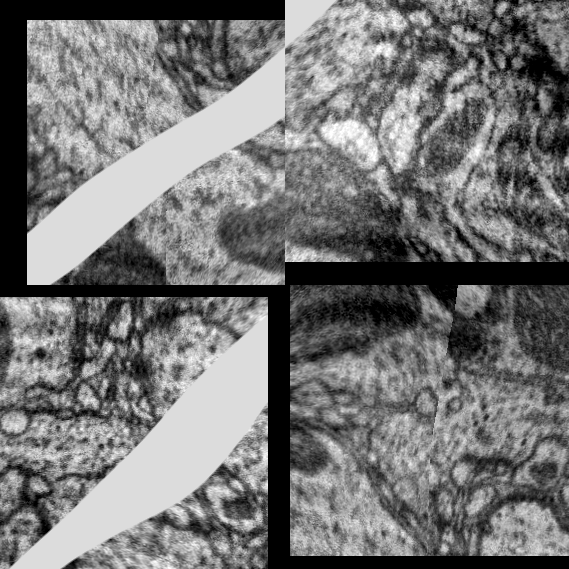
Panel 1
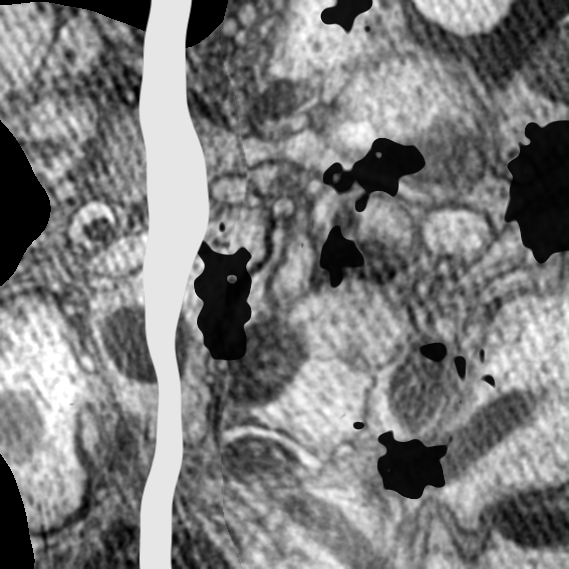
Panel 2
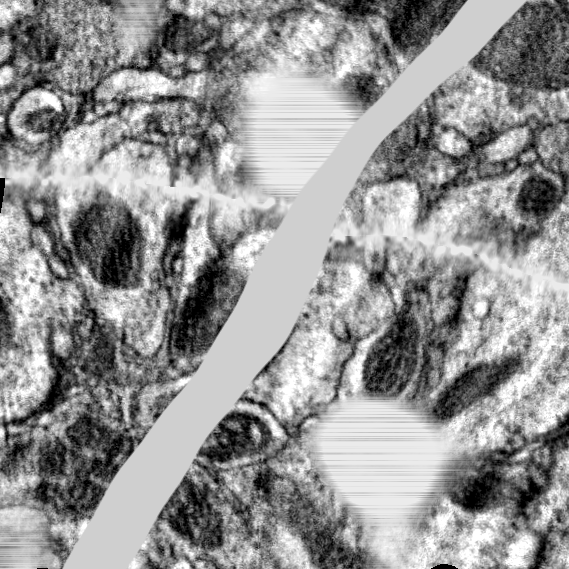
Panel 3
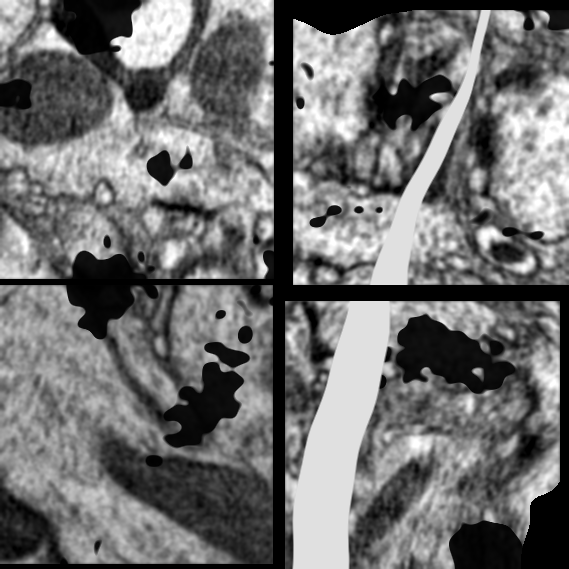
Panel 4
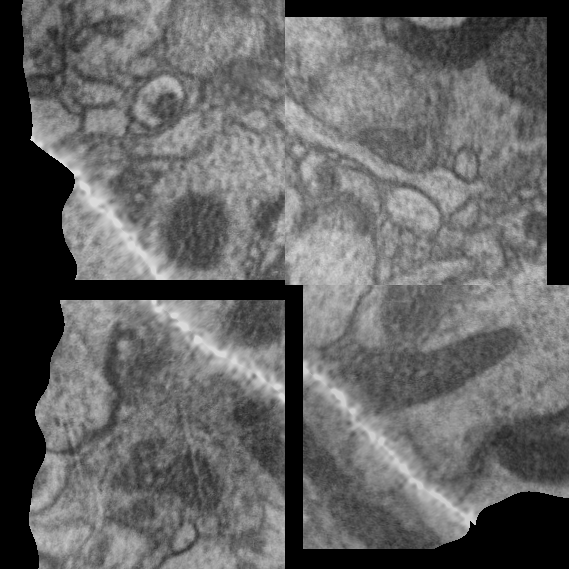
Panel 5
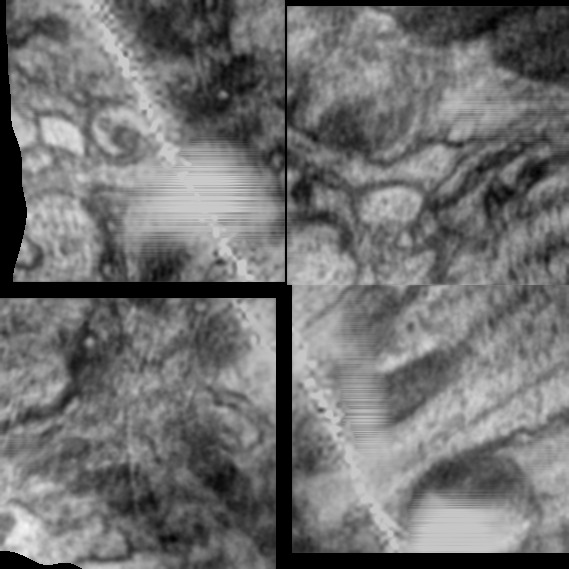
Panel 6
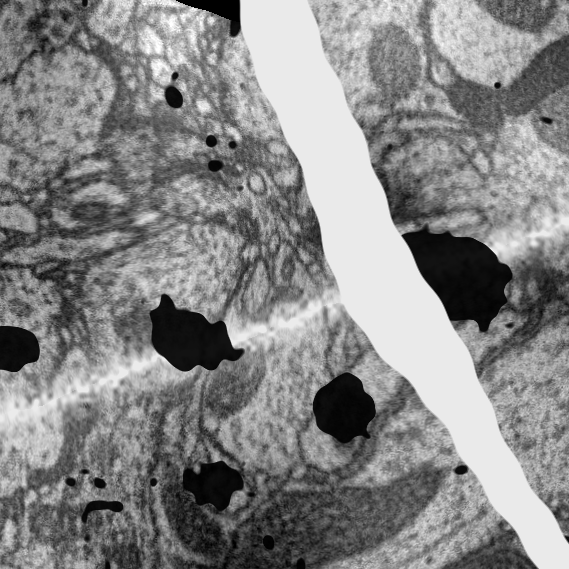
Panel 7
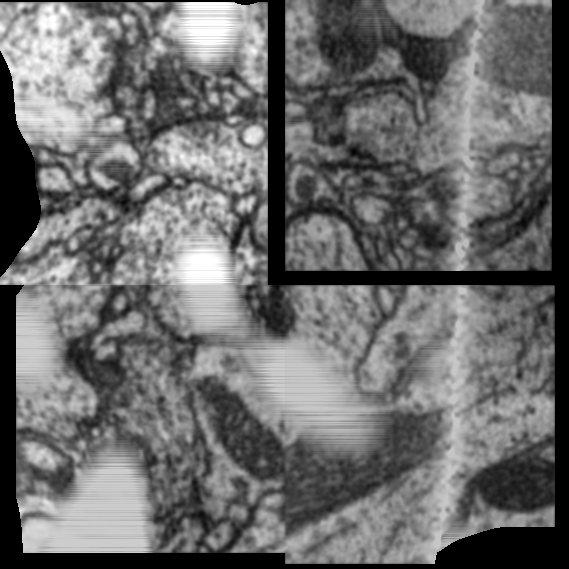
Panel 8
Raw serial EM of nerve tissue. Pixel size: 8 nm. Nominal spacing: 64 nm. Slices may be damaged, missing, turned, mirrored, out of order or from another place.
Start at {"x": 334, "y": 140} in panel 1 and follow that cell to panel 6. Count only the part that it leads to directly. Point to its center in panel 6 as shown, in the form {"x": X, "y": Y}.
{"x": 225, "y": 425}

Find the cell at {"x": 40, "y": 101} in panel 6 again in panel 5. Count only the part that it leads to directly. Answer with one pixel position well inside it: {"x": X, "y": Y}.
{"x": 91, "y": 93}

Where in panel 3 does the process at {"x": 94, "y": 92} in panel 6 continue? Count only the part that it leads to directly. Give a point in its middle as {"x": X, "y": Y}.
{"x": 4, "y": 76}

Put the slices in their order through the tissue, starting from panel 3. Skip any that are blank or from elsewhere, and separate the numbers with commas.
3, 2, 5, 6, 7, 8, 4, 1

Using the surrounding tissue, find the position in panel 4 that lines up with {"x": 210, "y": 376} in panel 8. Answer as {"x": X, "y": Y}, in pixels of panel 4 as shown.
{"x": 414, "y": 463}

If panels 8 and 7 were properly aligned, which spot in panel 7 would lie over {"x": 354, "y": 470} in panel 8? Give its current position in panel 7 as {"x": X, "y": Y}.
{"x": 299, "y": 544}

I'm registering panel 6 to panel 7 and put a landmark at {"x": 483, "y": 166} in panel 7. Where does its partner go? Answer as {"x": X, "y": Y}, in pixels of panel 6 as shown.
{"x": 420, "y": 88}

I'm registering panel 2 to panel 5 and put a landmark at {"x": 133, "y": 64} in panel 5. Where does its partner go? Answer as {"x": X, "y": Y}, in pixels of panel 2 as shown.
{"x": 66, "y": 187}

